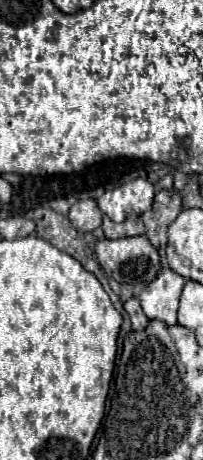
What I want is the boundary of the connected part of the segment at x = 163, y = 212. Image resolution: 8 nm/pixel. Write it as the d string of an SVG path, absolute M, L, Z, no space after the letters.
M160 189L154 197L152 209L142 215L142 221L146 225L146 237L156 247L166 245L166 231L170 223L180 215L182 211L182 195L176 189Z

